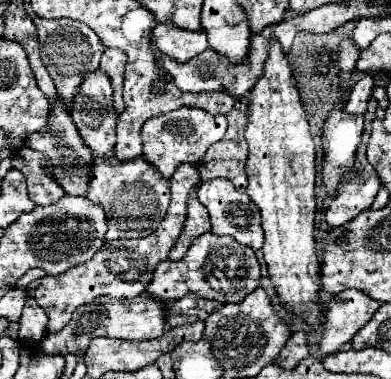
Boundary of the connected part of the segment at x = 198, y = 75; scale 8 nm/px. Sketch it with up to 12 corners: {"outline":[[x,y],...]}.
{"outline":[[267,31],[251,33],[247,61],[205,49],[179,65],[157,61],[183,91],[243,97],[263,73]]}

